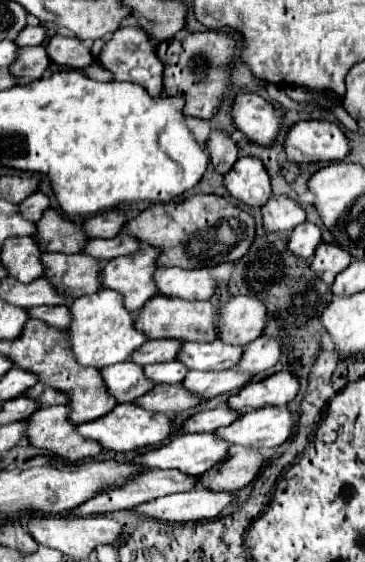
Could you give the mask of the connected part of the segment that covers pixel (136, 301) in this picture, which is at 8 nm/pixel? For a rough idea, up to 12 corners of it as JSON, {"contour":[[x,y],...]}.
{"contour":[[159,248],[135,254],[103,268],[103,286],[119,290],[137,312],[159,290]]}

